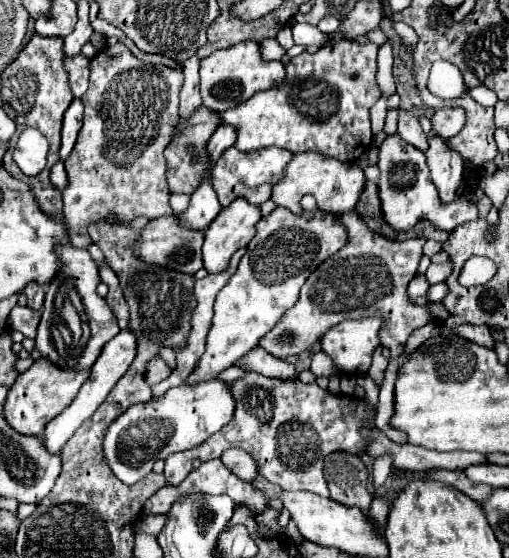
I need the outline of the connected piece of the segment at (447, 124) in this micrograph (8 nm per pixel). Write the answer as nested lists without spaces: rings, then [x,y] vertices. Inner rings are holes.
[[[454,107],[454,109],[442,109],[442,111],[436,111],[430,119],[432,123],[432,133],[442,137],[442,139],[450,139],[454,137],[456,133],[460,133],[462,129],[462,123],[464,123],[464,111]]]

